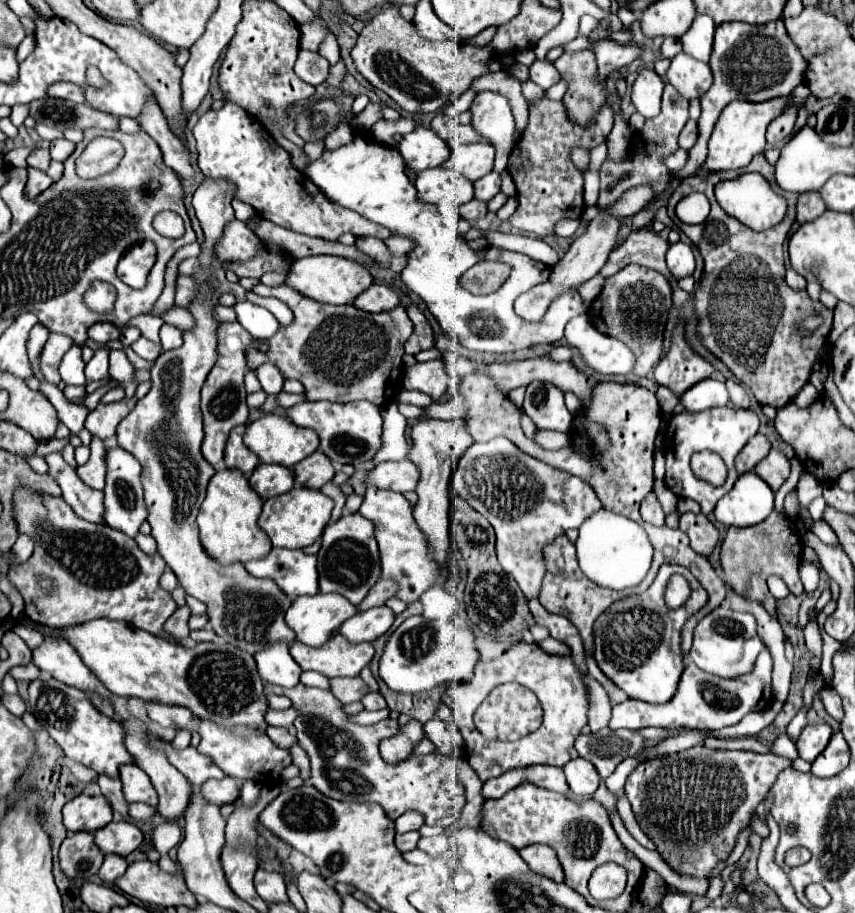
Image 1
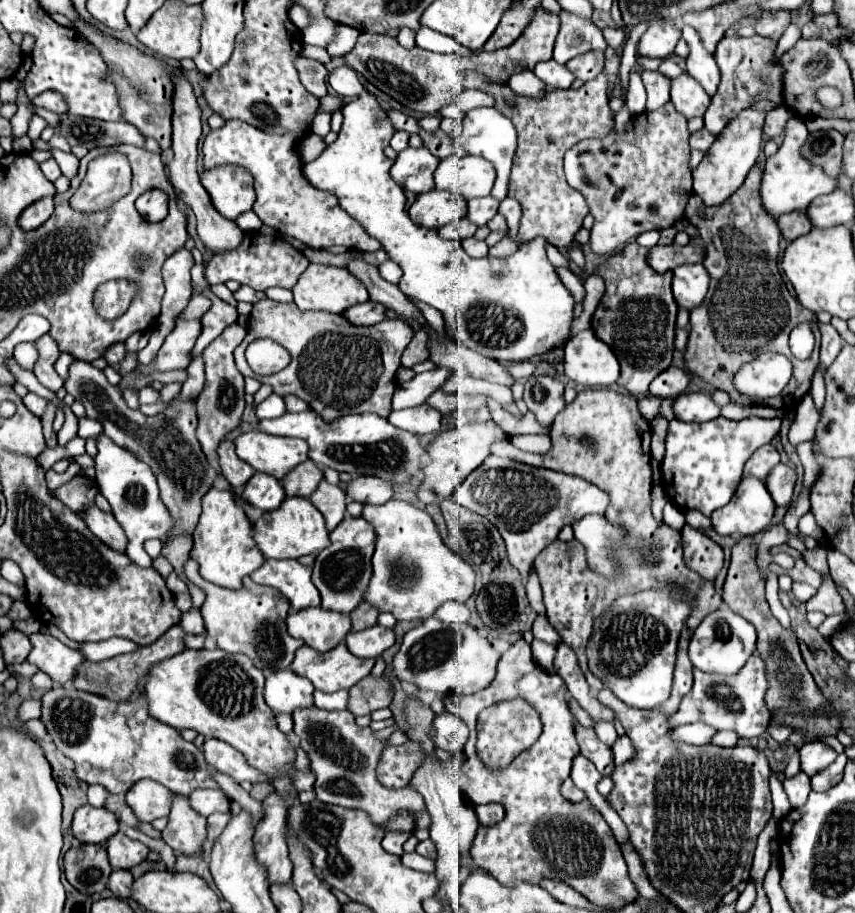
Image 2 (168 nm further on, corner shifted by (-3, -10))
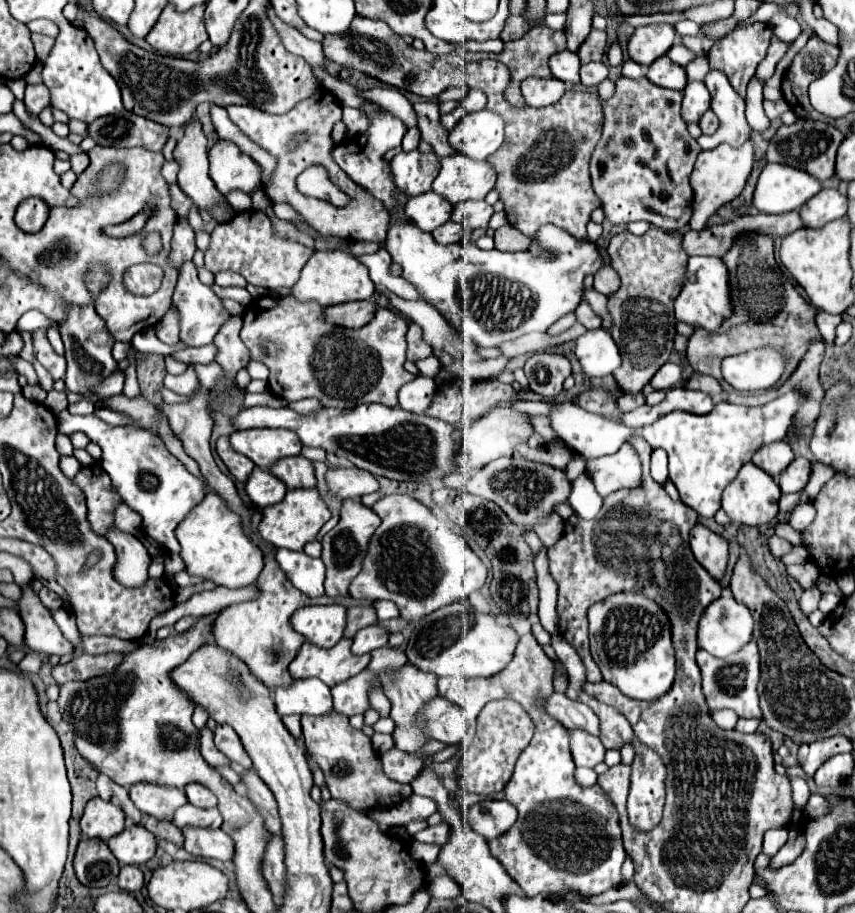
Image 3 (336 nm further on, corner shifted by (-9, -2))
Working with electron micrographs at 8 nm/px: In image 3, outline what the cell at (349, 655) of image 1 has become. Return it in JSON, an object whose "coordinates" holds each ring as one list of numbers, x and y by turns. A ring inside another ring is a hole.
{"coordinates":[[343,638,333,648,317,648,315,644,305,642,291,662,289,670,293,678,321,678,327,686,335,686,357,676,367,664,371,656,353,656,351,640]]}

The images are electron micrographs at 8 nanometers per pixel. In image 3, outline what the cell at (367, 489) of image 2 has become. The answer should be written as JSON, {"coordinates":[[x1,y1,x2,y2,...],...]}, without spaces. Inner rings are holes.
{"coordinates":[[329,468,325,474,329,492,337,498,361,498,365,494,377,492,379,482,375,476,361,468]]}

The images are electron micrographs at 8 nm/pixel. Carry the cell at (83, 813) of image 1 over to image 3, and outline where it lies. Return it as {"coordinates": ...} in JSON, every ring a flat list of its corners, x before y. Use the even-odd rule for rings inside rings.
{"coordinates":[[93,798,87,802,85,812,81,816,81,832,89,838,109,840,117,836,125,828,125,814,119,806,105,802,101,798]]}

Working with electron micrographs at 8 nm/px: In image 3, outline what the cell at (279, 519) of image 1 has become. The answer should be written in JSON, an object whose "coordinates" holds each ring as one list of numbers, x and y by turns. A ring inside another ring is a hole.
{"coordinates":[[309,488,309,490,289,490,285,494,285,498,279,504,267,506,263,510,261,522,257,526,259,536,267,542,271,542,277,548,287,548,287,550,303,550,303,546,311,540,315,540,317,532,321,530,321,526,331,518,331,512,325,504,325,500,321,498,317,488]]}

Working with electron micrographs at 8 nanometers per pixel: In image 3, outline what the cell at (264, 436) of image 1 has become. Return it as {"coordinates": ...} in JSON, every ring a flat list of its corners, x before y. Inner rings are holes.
{"coordinates":[[285,428,237,430,229,436,229,442,233,450,247,456,259,468,267,468,275,464,279,458,297,456,301,452,299,436]]}

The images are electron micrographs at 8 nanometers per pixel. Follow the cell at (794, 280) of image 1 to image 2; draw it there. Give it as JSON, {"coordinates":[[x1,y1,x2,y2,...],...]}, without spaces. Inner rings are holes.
{"coordinates":[[801,322,793,328,791,338,789,338,789,346,795,358,799,360,807,360,813,352,813,322]]}

